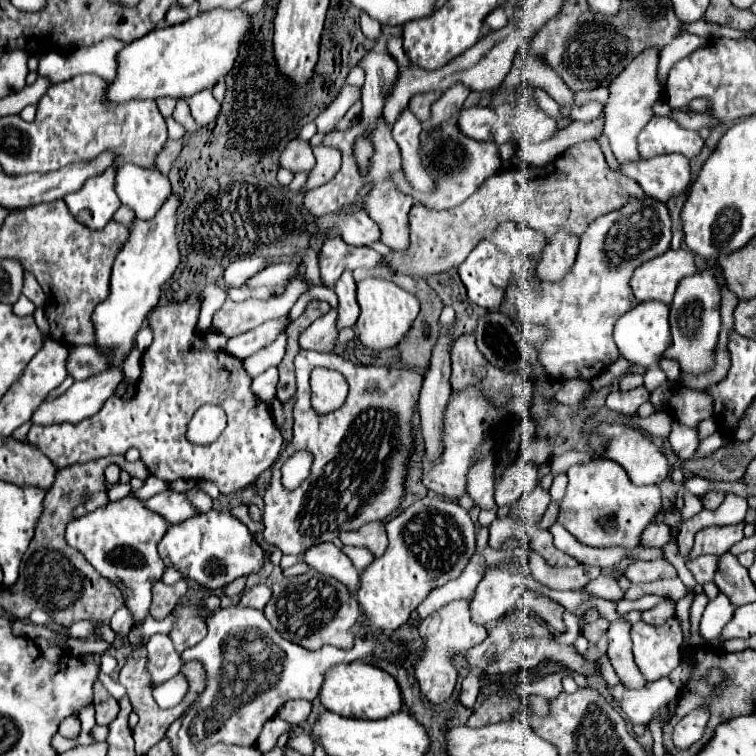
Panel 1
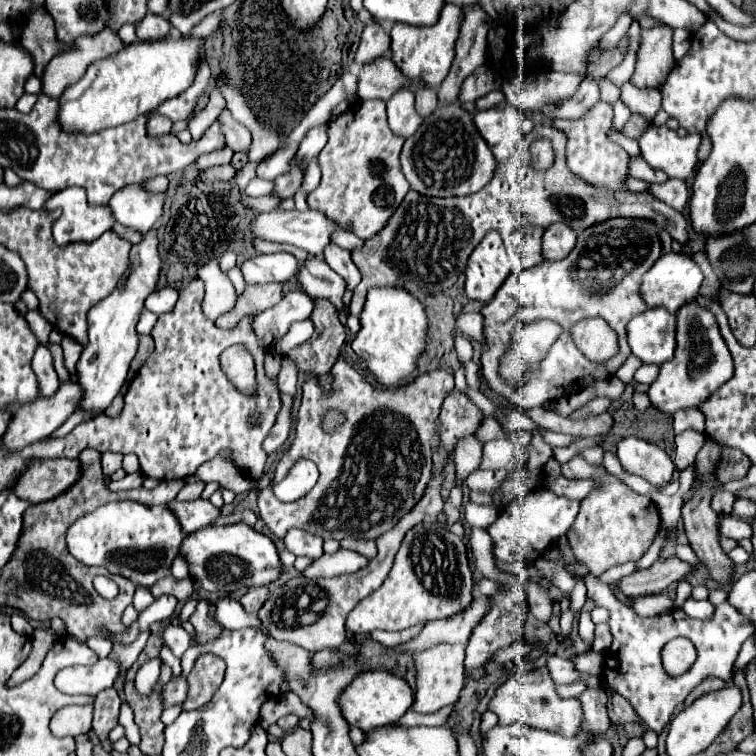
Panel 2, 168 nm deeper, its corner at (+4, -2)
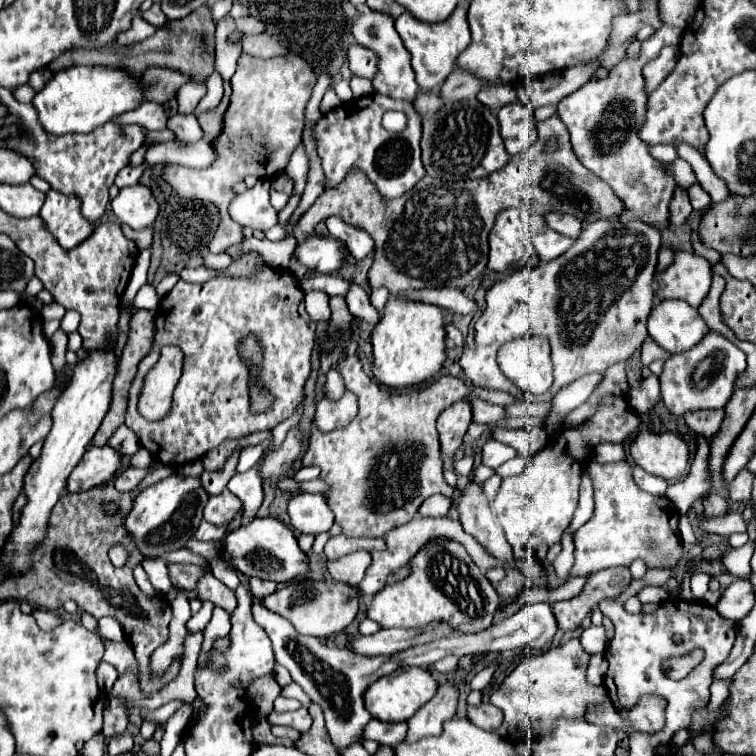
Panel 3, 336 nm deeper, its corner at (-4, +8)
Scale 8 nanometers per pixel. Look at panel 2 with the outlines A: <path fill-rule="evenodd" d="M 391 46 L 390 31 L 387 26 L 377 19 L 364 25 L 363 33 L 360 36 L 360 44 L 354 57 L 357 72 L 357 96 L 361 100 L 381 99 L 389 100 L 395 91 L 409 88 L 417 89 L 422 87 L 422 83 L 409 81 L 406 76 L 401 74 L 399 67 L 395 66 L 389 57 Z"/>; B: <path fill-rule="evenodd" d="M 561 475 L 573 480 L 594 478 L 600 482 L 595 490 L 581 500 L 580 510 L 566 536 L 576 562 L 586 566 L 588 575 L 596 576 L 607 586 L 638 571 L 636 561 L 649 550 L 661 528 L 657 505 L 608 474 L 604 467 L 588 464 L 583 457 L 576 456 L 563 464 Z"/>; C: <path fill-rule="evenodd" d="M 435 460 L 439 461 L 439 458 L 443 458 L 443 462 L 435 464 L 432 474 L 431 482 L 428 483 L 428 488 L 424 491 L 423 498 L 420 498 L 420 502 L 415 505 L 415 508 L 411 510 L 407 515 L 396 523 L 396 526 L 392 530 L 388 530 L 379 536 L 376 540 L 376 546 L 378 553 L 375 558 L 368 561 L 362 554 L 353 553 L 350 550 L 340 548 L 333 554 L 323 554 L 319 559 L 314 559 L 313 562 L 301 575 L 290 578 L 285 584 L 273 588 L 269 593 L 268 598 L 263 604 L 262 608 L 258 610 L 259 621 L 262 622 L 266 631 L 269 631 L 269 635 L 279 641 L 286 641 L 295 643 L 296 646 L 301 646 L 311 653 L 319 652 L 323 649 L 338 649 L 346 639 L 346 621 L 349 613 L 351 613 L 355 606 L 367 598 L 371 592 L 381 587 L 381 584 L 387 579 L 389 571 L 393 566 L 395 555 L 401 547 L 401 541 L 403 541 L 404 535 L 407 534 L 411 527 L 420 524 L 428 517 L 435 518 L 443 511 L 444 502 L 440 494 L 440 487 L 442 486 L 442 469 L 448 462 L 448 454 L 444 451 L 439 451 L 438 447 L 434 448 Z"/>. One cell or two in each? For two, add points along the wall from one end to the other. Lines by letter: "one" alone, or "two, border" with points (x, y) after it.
A: two, border (388, 54), (386, 53), (357, 67)
B: two, border (635, 562), (625, 561), (613, 565), (597, 577)
C: two, border (368, 561), (361, 569), (354, 573), (317, 578), (309, 578), (301, 574)

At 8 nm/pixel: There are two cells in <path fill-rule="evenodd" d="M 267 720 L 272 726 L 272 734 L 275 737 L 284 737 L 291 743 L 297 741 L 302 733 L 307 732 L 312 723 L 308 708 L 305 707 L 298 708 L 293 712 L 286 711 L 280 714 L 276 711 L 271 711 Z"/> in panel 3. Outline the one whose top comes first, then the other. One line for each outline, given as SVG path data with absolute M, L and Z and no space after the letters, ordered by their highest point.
M305 707L298 708L293 712L286 711L280 714L276 711L271 711L267 720L271 726L289 726L302 733L307 732L312 723L308 708Z
M275 725L272 726L272 734L274 734L275 737L284 737L287 741L293 743L301 737L302 732L299 732L295 730L295 728L291 728L289 726Z

